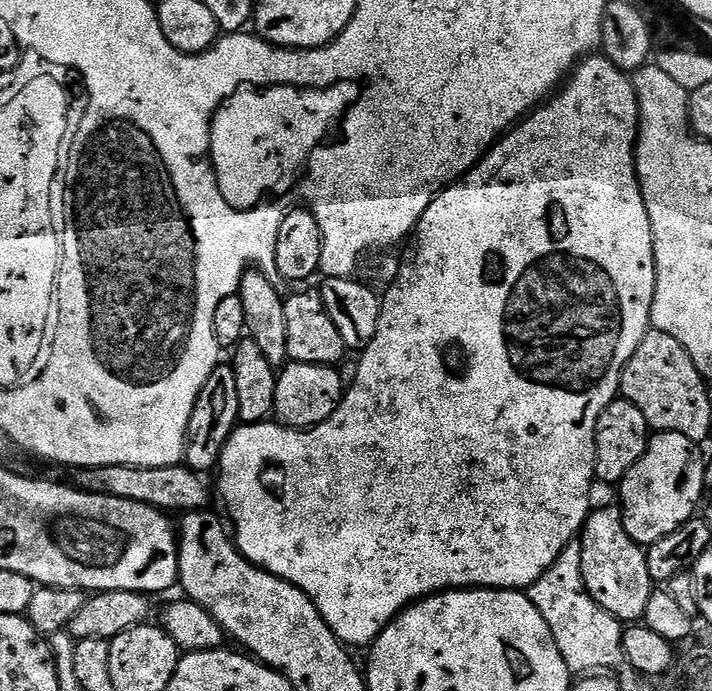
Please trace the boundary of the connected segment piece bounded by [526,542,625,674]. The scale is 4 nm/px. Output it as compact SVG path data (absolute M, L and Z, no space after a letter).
M578 542L568 544L558 554L558 562L530 585L526 594L538 606L538 614L542 614L546 626L550 626L558 654L562 654L573 674L600 674L625 663L622 646L625 625L590 598L586 582L582 582L582 546Z

